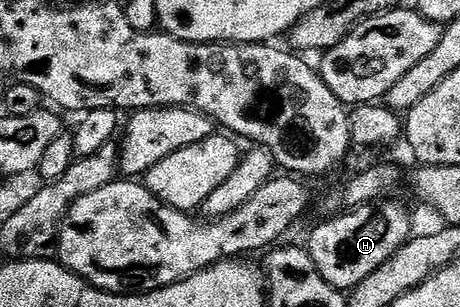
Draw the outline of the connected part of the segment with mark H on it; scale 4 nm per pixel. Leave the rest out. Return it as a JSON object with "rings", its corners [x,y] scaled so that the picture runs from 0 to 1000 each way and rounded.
{"rings":[[[802,661],[763,687],[741,691],[724,720],[704,720],[670,772],[665,808],[674,844],[717,935],[763,948],[830,857],[839,857],[898,769],[896,720],[870,668]]]}

